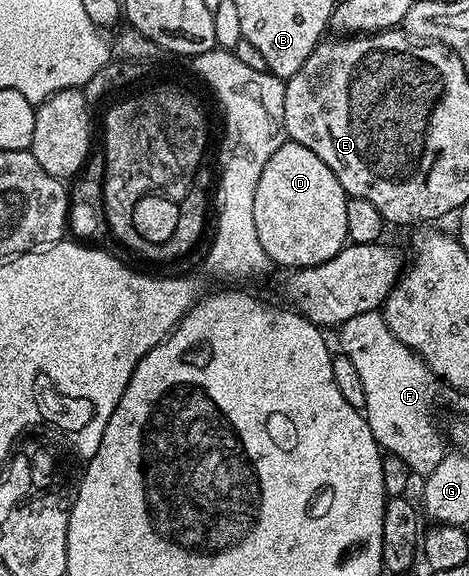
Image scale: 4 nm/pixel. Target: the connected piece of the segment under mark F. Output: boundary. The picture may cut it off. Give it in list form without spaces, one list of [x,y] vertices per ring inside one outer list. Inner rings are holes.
[[[382,311],[357,314],[357,318],[349,318],[349,322],[338,325],[337,332],[339,344],[343,347],[340,348],[342,355],[353,362],[365,386],[362,411],[380,449],[388,457],[396,456],[419,478],[433,474],[437,462],[441,462],[445,455],[445,436],[435,425],[435,399],[441,389],[439,377],[431,373],[431,367],[409,350],[405,342],[397,339],[393,330],[389,330]]]

